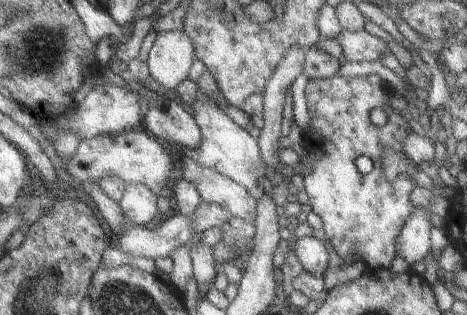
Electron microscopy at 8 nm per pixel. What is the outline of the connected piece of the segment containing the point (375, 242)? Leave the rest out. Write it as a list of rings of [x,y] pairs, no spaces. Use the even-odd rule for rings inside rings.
[[[376,74],[312,78],[304,89],[310,126],[301,130],[300,145],[308,148],[308,156],[304,154],[309,160],[310,171],[302,177],[300,188],[307,194],[306,209],[322,221],[320,236],[327,240],[329,248],[344,266],[360,260],[370,269],[388,269],[396,255],[396,236],[412,212],[409,196],[414,188],[411,175],[418,171],[416,164],[409,161],[409,168],[388,182],[383,175],[382,162],[377,158],[384,146],[400,148],[402,140],[412,132],[400,112],[387,108],[392,94],[388,83]],[[376,107],[388,111],[387,122],[380,128],[368,120]],[[360,155],[372,157],[372,170],[368,174],[359,173],[354,165]]]

